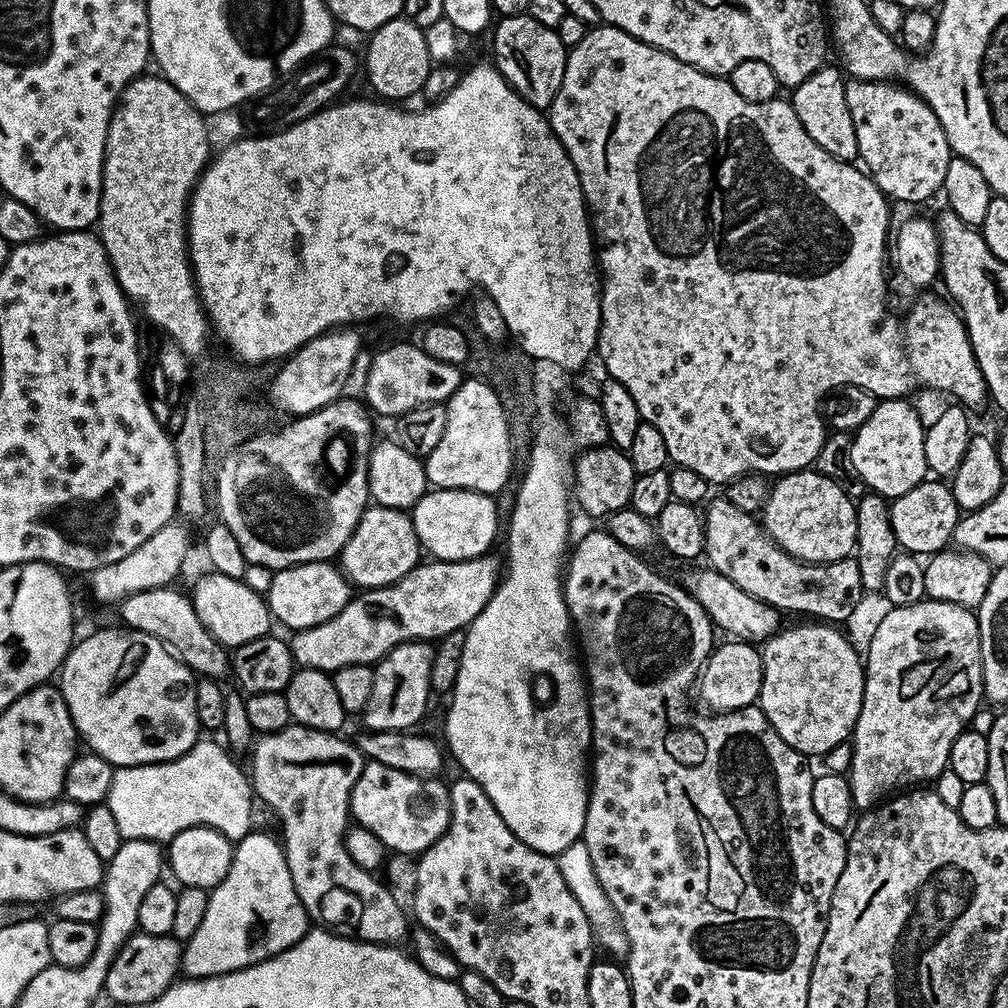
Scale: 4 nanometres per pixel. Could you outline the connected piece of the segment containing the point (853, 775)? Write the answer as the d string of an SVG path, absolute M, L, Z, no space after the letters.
M925 598L916 604L901 604L887 610L868 640L862 706L850 737L852 764L846 775L852 803L860 810L875 808L897 790L920 786L941 776L948 767L954 738L969 727L972 715L984 700L980 631L973 609Z

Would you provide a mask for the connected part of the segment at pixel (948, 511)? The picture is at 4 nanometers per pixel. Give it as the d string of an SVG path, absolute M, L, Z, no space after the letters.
M925 478L918 486L914 486L914 490L895 497L890 504L894 538L897 545L908 554L935 554L945 551L952 544L952 535L961 515L962 509L954 502L951 487L936 478Z

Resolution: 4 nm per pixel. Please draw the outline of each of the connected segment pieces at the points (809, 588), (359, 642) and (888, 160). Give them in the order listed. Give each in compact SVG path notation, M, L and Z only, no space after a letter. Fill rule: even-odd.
M726 498L709 499L702 515L704 517L704 556L707 563L715 572L730 578L734 586L742 586L746 594L780 609L781 613L805 612L808 615L805 617L815 618L820 622L840 622L836 620L848 620L855 614L856 607L860 604L860 596L865 595L862 574L856 559L835 560L833 564L807 564L805 560L794 558L769 538L768 533L764 531L763 523L753 513L738 510L738 506L734 506L734 502Z
M485 554L483 556L475 556L469 560L437 560L433 559L432 564L421 562L416 565L414 570L410 570L410 574L403 576L396 584L388 584L384 588L369 588L361 591L359 594L353 595L352 599L338 614L334 614L334 618L330 618L326 622L322 622L313 628L302 628L295 633L296 637L291 637L290 643L292 646L292 659L301 668L317 668L326 673L337 672L342 666L350 666L351 664L371 664L375 665L387 654L390 650L394 650L399 644L405 644L408 640L423 640L425 642L439 641L440 637L450 634L459 628L467 629L469 624L474 622L474 618L478 618L478 614L482 614L482 610L486 606L486 602L490 602L490 598L496 592L496 585L502 579L502 560L493 554Z
M849 79L844 85L846 106L850 106L850 122L854 122L854 135L858 138L859 163L873 182L882 189L889 201L901 200L904 204L920 204L939 193L944 186L946 170L953 158L953 150L938 114L915 92L896 82L887 80Z

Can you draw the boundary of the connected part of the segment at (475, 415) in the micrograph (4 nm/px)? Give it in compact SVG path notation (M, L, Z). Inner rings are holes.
M475 378L461 379L458 390L446 401L446 430L442 434L442 442L434 446L434 450L424 460L424 469L428 475L429 485L436 488L461 488L467 492L483 492L497 494L504 488L508 475L514 472L512 447L508 433L508 419L502 410L502 402L498 402L498 394L490 390L486 382Z

